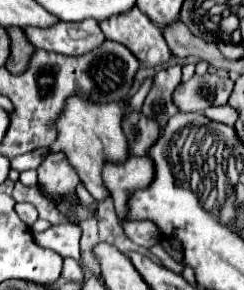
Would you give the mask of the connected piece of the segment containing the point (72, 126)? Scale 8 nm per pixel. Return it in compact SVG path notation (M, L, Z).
M71 96L65 100L65 108L63 112L51 122L51 128L57 132L57 138L55 142L49 146L49 152L55 154L55 152L63 152L69 160L69 164L75 168L75 172L79 174L81 182L85 184L85 188L89 190L89 194L99 202L103 200L105 196L109 196L109 190L103 186L103 180L101 180L101 166L111 160L111 162L123 162L127 156L129 156L129 150L127 150L127 140L125 140L125 134L121 130L121 106L119 104L91 104L89 100L83 100L81 96Z

